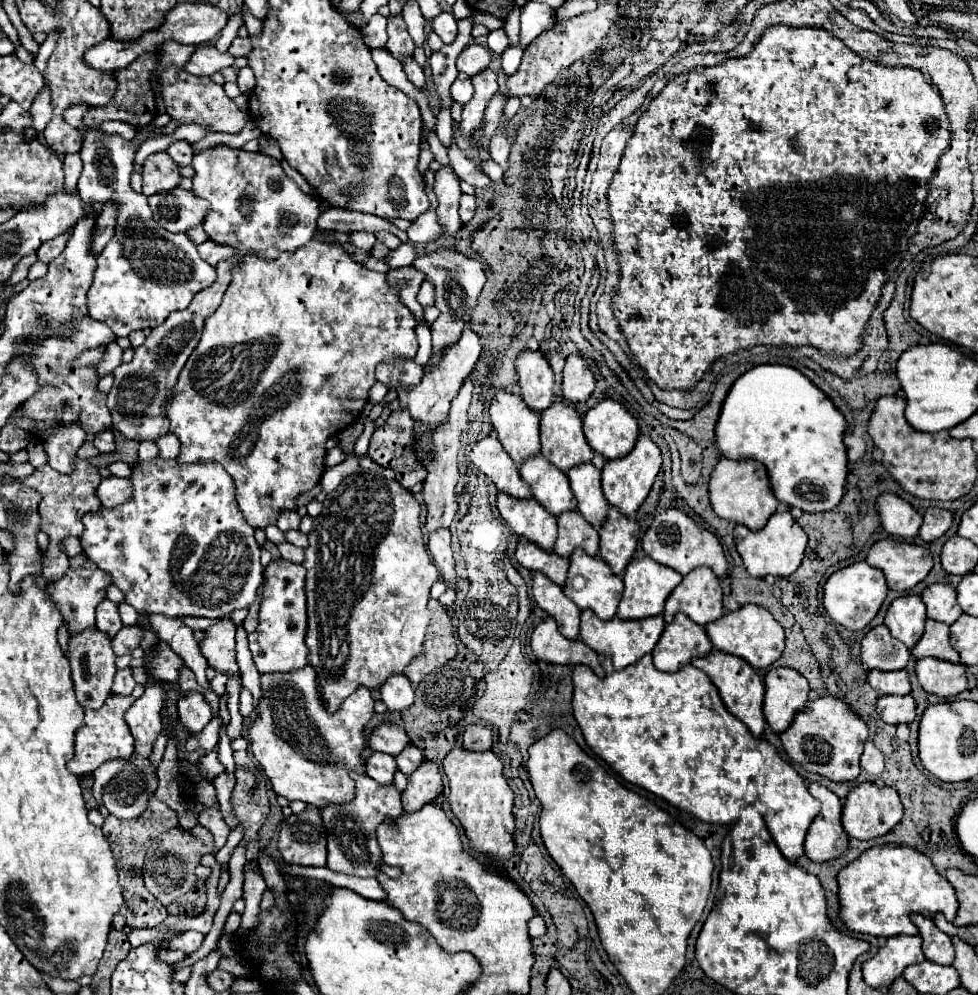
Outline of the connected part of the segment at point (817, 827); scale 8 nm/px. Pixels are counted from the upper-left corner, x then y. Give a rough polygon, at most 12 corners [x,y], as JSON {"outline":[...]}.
{"outline":[[819,783],[809,793],[821,811],[807,831],[805,855],[817,863],[849,849],[843,805]]}

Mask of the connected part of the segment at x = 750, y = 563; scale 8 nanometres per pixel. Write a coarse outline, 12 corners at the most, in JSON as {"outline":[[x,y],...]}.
{"outline":[[773,513],[761,531],[737,525],[735,543],[753,577],[789,577],[807,533]]}

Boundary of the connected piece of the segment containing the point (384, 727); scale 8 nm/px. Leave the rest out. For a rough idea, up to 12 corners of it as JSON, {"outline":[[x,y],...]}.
{"outline":[[389,721],[369,735],[373,751],[399,755],[407,743],[405,729]]}

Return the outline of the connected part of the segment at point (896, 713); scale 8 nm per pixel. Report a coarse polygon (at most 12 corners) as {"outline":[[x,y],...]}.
{"outline":[[883,695],[877,715],[889,725],[915,719],[911,695]]}

